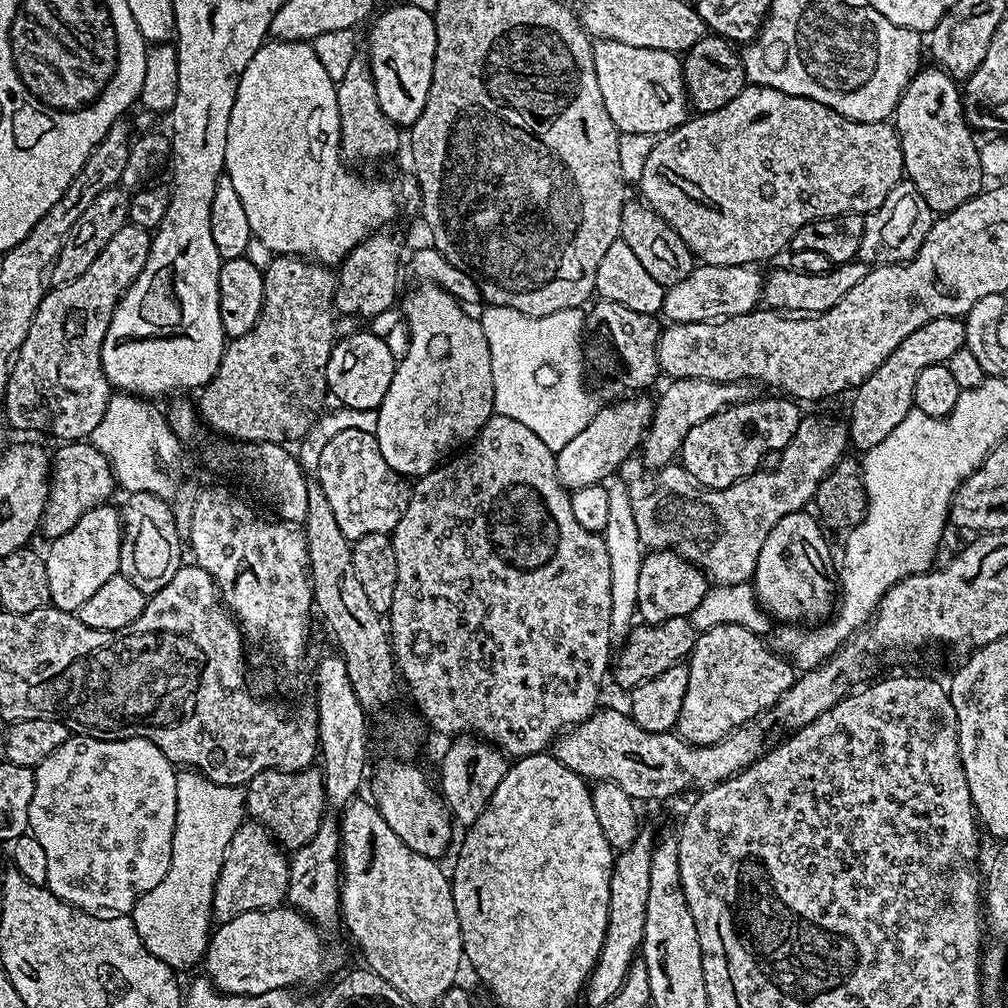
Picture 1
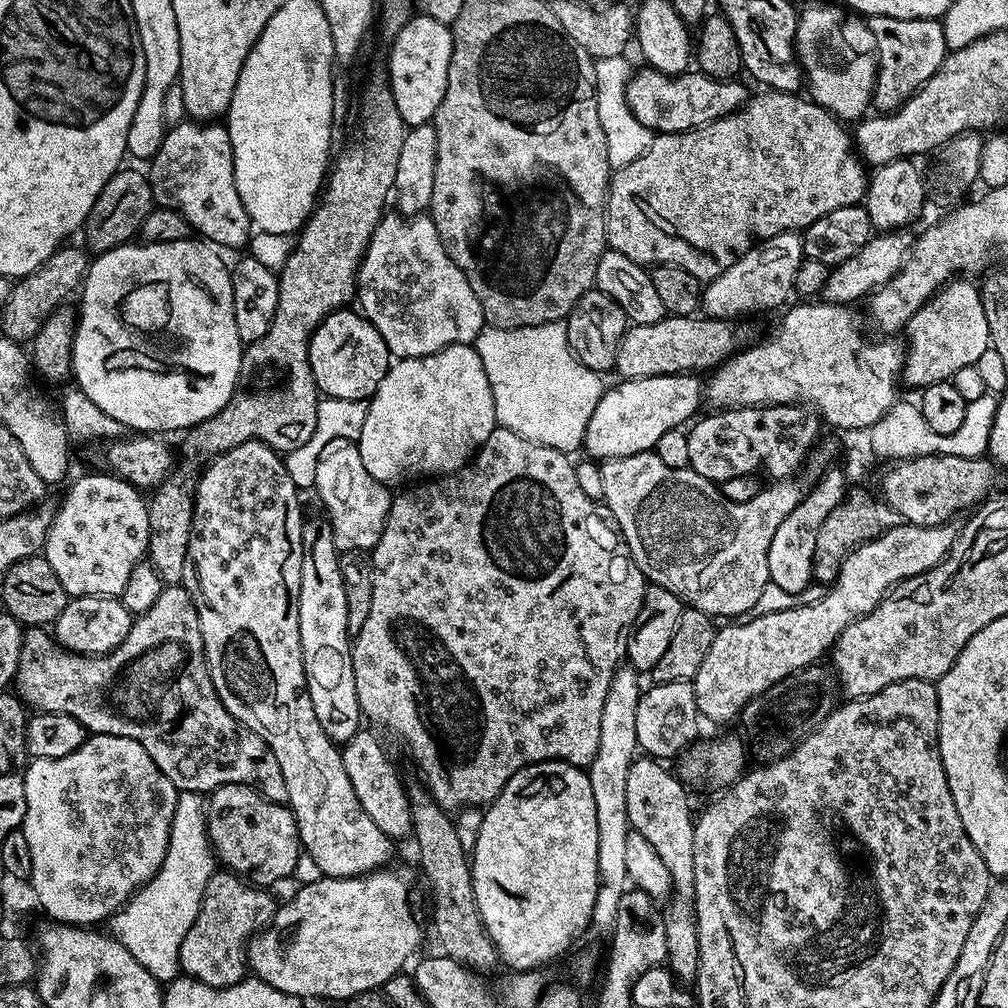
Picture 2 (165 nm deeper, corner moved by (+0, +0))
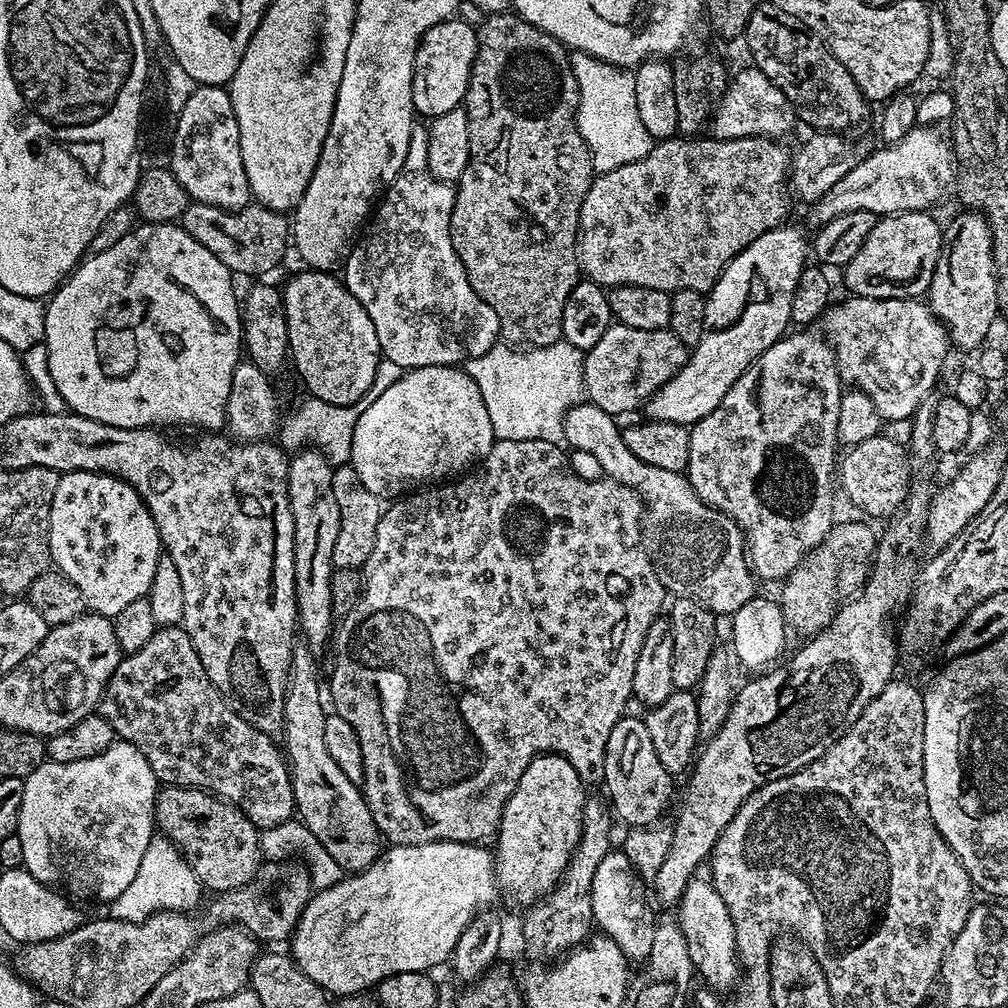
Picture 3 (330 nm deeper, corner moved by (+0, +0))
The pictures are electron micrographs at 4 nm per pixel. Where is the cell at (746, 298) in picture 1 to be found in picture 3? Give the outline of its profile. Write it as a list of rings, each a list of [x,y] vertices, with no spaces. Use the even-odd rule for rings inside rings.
[[[917,126],[897,144],[880,146],[877,152],[869,151],[854,170],[824,196],[811,201],[808,220],[812,226],[830,222],[838,214],[850,214],[854,210],[872,212],[877,218],[892,216],[895,212],[922,212],[931,209],[948,191],[953,191],[958,180],[956,150],[947,139],[939,136],[932,126]]]

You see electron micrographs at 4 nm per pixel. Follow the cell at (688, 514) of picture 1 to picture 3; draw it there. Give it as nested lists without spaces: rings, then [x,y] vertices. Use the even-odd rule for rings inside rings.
[[[581,402],[575,404],[564,415],[564,444],[572,450],[586,450],[586,454],[594,454],[594,459],[601,464],[605,477],[614,482],[618,482],[622,486],[627,488],[633,488],[633,490],[639,494],[640,501],[644,504],[644,511],[646,513],[646,547],[652,557],[652,565],[654,570],[658,574],[658,578],[662,582],[665,593],[671,594],[673,597],[677,596],[689,596],[692,600],[697,600],[699,604],[705,604],[707,608],[717,614],[731,614],[736,612],[742,606],[746,606],[746,602],[750,602],[753,596],[757,595],[758,585],[757,577],[754,575],[749,562],[748,553],[746,551],[746,541],[744,534],[740,530],[740,525],[736,524],[726,513],[719,512],[716,508],[711,508],[706,502],[702,502],[702,498],[698,498],[698,494],[690,486],[687,475],[681,473],[671,473],[669,470],[658,469],[656,466],[650,466],[647,462],[642,462],[640,458],[636,458],[634,454],[626,446],[626,442],[623,441],[623,434],[621,425],[611,416],[603,412],[598,406],[594,406],[591,402]]]

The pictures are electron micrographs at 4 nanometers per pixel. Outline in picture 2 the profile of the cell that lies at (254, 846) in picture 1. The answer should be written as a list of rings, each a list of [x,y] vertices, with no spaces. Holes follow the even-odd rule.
[[[227,870],[213,871],[210,882],[206,882],[206,890],[202,898],[202,906],[198,910],[198,918],[194,918],[194,926],[190,926],[190,934],[182,938],[180,947],[180,971],[185,977],[192,977],[212,987],[234,986],[246,976],[249,940],[257,932],[263,932],[276,916],[278,900],[271,896],[264,886],[249,884],[247,880]]]

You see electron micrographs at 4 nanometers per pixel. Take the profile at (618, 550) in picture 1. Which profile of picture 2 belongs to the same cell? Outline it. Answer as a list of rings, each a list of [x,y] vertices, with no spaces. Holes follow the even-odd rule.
[[[624,662],[617,668],[610,682],[610,691],[606,694],[606,706],[602,706],[602,730],[598,733],[598,754],[594,754],[594,762],[586,771],[590,778],[590,790],[594,790],[594,814],[598,814],[598,874],[600,885],[594,902],[594,914],[590,925],[591,931],[611,933],[614,922],[618,918],[618,902],[622,902],[622,894],[629,891],[630,881],[626,870],[626,834],[630,831],[626,814],[626,778],[630,774],[630,766],[638,756],[634,718],[638,710],[638,702],[642,691],[641,673],[631,664]]]

